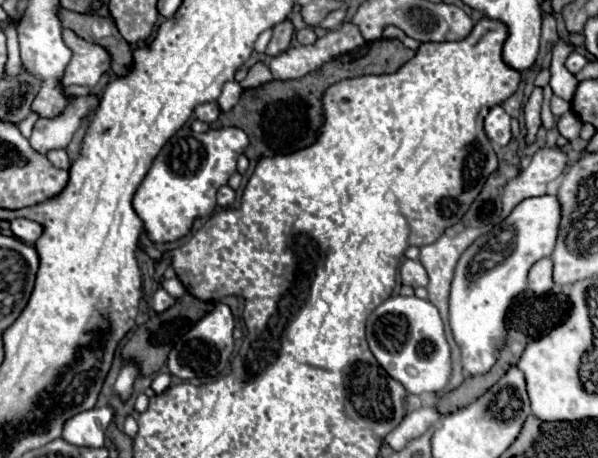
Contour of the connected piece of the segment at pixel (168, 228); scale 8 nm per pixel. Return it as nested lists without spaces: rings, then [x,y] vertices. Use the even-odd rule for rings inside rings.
[[[188,126],[180,128],[166,144],[164,148],[158,152],[158,156],[154,158],[148,176],[144,176],[142,184],[138,186],[132,206],[136,210],[136,214],[140,216],[140,220],[144,222],[144,230],[146,236],[154,242],[154,244],[166,244],[166,242],[176,242],[180,238],[184,238],[192,226],[194,220],[198,216],[208,216],[216,210],[216,192],[228,184],[228,178],[236,172],[236,160],[240,154],[244,154],[248,146],[248,138],[240,128],[220,128],[220,130],[208,130],[208,132],[192,132]]]

